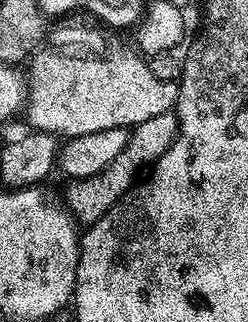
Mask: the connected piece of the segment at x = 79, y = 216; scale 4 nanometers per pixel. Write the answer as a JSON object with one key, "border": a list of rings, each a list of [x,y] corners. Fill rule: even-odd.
{"border":[[[175,110],[158,113],[158,117],[150,117],[150,121],[142,121],[129,130],[128,144],[122,149],[122,153],[118,153],[118,157],[114,157],[114,161],[110,161],[110,165],[106,165],[106,169],[102,169],[102,173],[94,177],[71,180],[67,184],[69,187],[64,191],[63,202],[77,224],[97,223],[126,192],[132,190],[141,172],[151,168],[156,160],[160,159],[162,153],[170,149],[179,127],[180,122],[176,120]],[[140,170],[142,171],[139,173]]]}

